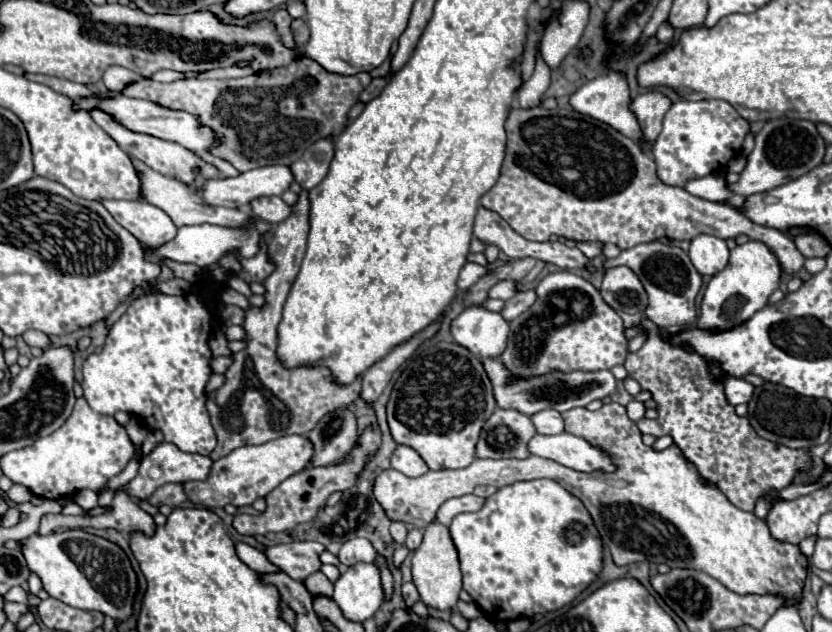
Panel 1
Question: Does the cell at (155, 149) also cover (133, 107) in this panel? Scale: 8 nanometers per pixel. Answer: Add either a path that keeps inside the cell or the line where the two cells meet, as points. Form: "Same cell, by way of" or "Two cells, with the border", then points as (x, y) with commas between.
Two cells, with the border (94, 107), (100, 107), (100, 110), (107, 111), (120, 124), (127, 126), (128, 130), (175, 142), (177, 145), (184, 146), (185, 149), (195, 153)

